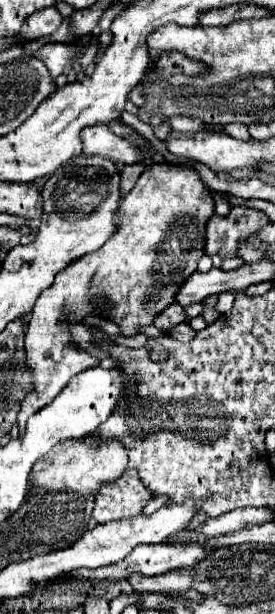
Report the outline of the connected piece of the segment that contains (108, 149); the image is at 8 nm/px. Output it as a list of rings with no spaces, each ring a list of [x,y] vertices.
[[[95,124],[89,128],[81,130],[81,138],[83,138],[83,154],[87,156],[101,156],[101,158],[109,158],[115,162],[125,162],[125,164],[133,164],[139,162],[139,154],[135,154],[135,150],[131,150],[131,146],[127,144],[125,138],[115,136],[107,126]]]

